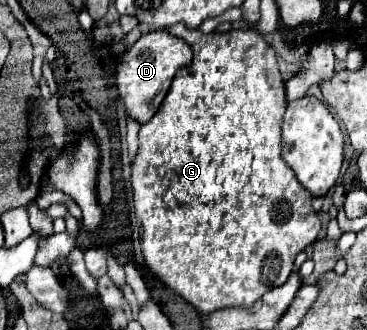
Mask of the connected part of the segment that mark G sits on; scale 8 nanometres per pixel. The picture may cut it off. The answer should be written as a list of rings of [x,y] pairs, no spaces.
[[[176,24],[168,28],[168,32],[186,40],[192,48],[194,58],[188,66],[176,72],[174,82],[160,110],[154,114],[154,118],[140,126],[140,134],[138,134],[140,146],[138,146],[136,160],[132,164],[132,190],[134,190],[134,202],[136,202],[136,222],[140,226],[140,238],[142,238],[142,256],[150,272],[166,288],[182,296],[188,304],[192,304],[202,314],[212,314],[222,308],[240,308],[240,306],[248,308],[248,306],[254,306],[254,302],[260,300],[270,288],[282,286],[286,282],[286,278],[292,272],[292,264],[296,256],[306,246],[316,242],[322,227],[319,217],[312,210],[312,194],[302,188],[294,172],[286,166],[286,162],[280,156],[282,120],[284,120],[284,110],[288,106],[284,80],[278,70],[274,48],[262,38],[262,34],[254,30],[230,30],[224,34],[218,34],[218,32],[204,34],[200,30],[188,30],[184,24]]]

